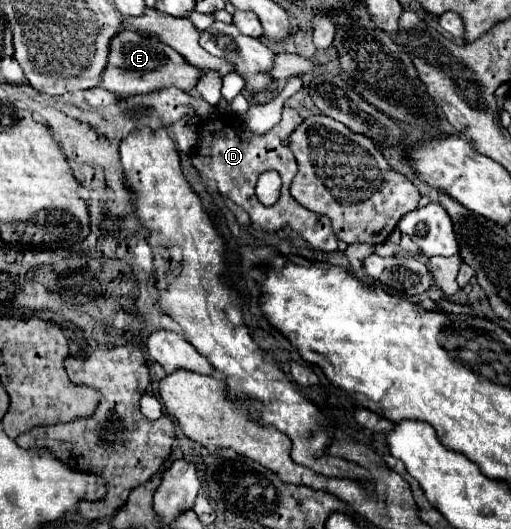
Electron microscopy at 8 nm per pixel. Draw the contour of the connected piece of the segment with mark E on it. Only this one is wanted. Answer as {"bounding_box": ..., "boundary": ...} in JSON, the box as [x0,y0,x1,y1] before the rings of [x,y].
{"bounding_box":[98,29,200,97],"boundary":[[[120,29],[118,35],[114,35],[110,41],[108,67],[104,69],[98,87],[112,91],[116,95],[122,95],[122,97],[150,93],[150,91],[156,91],[162,87],[172,87],[172,85],[182,91],[190,91],[196,85],[198,75],[200,75],[200,69],[186,63],[186,59],[182,59],[182,55],[178,55],[166,43],[146,37],[142,33],[138,35],[138,31]]]}

